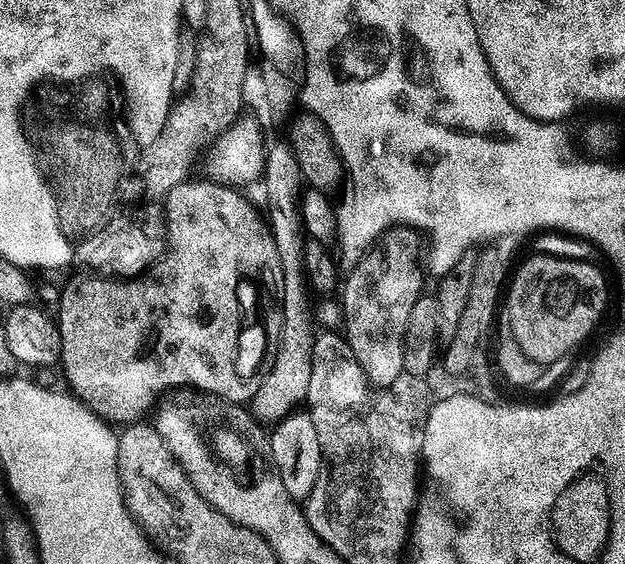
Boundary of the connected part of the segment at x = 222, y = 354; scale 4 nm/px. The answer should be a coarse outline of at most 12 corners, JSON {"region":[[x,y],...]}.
{"region":[[188,178],[139,277],[58,292],[67,387],[113,426],[187,386],[247,405],[256,208]]}

